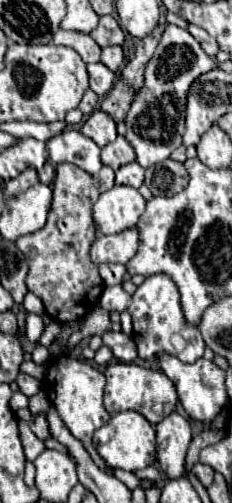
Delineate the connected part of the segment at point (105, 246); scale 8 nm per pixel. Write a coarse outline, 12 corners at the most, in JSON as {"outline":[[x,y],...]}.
{"outline":[[136,228],[98,236],[94,264],[126,264],[138,250]]}

